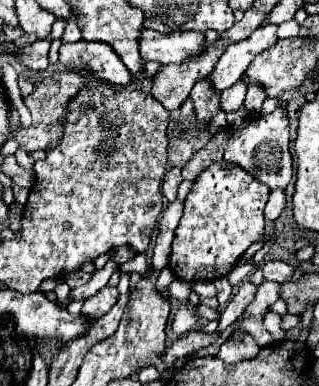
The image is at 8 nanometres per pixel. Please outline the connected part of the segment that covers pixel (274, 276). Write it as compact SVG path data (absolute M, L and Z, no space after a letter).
M268 261L264 265L264 279L266 281L276 281L276 283L284 283L290 281L294 273L294 267L284 263L284 261Z

